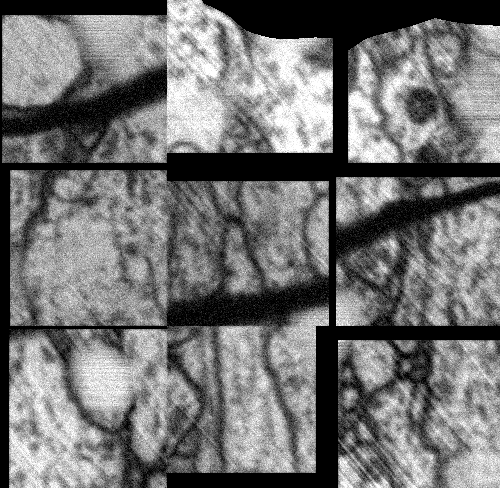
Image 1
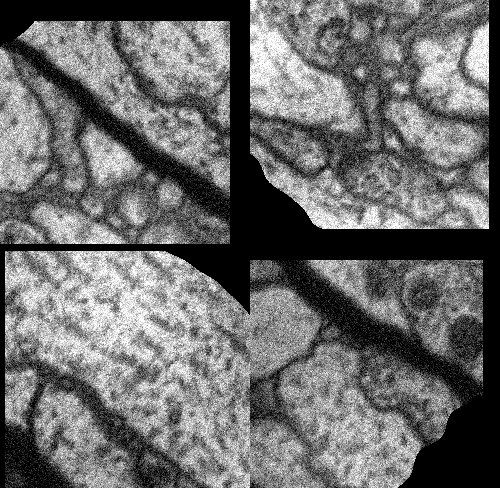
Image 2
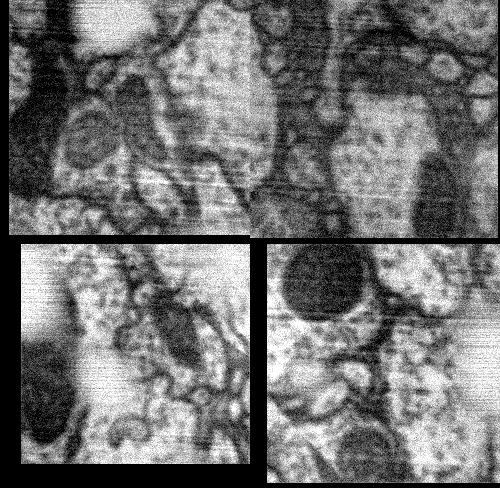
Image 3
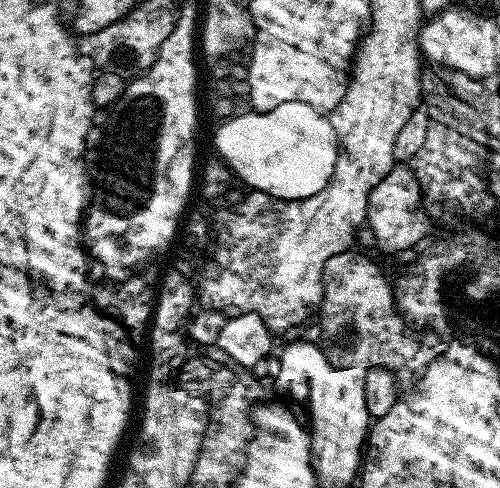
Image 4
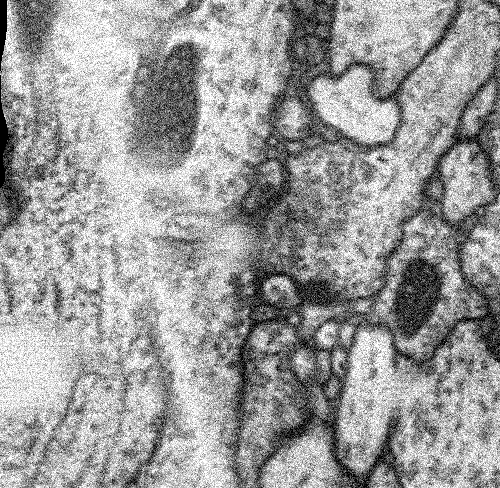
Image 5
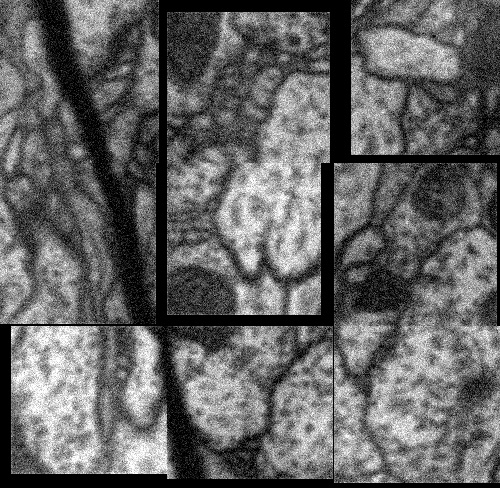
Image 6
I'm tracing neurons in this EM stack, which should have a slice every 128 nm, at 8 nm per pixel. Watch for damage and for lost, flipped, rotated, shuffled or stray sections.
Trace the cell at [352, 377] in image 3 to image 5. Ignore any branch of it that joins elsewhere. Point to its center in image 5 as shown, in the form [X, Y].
[276, 290]

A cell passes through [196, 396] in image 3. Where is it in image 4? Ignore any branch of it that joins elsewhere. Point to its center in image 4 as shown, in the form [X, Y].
[381, 394]

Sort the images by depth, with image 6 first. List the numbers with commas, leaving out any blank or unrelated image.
6, 3, 5, 4, 1, 2

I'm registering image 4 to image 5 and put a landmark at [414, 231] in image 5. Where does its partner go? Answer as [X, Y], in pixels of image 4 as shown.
[339, 275]

